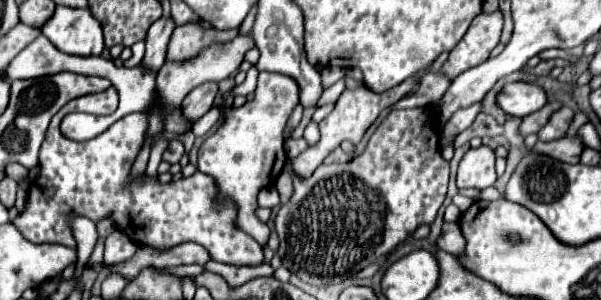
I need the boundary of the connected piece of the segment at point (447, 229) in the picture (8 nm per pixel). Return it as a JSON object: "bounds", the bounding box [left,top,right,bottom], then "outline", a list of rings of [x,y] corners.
{"bounds":[437,223,463,255],"outline":[[[443,223],[441,234],[437,240],[437,247],[451,253],[451,255],[457,255],[459,249],[463,249],[463,235],[461,235],[457,223]]]}

